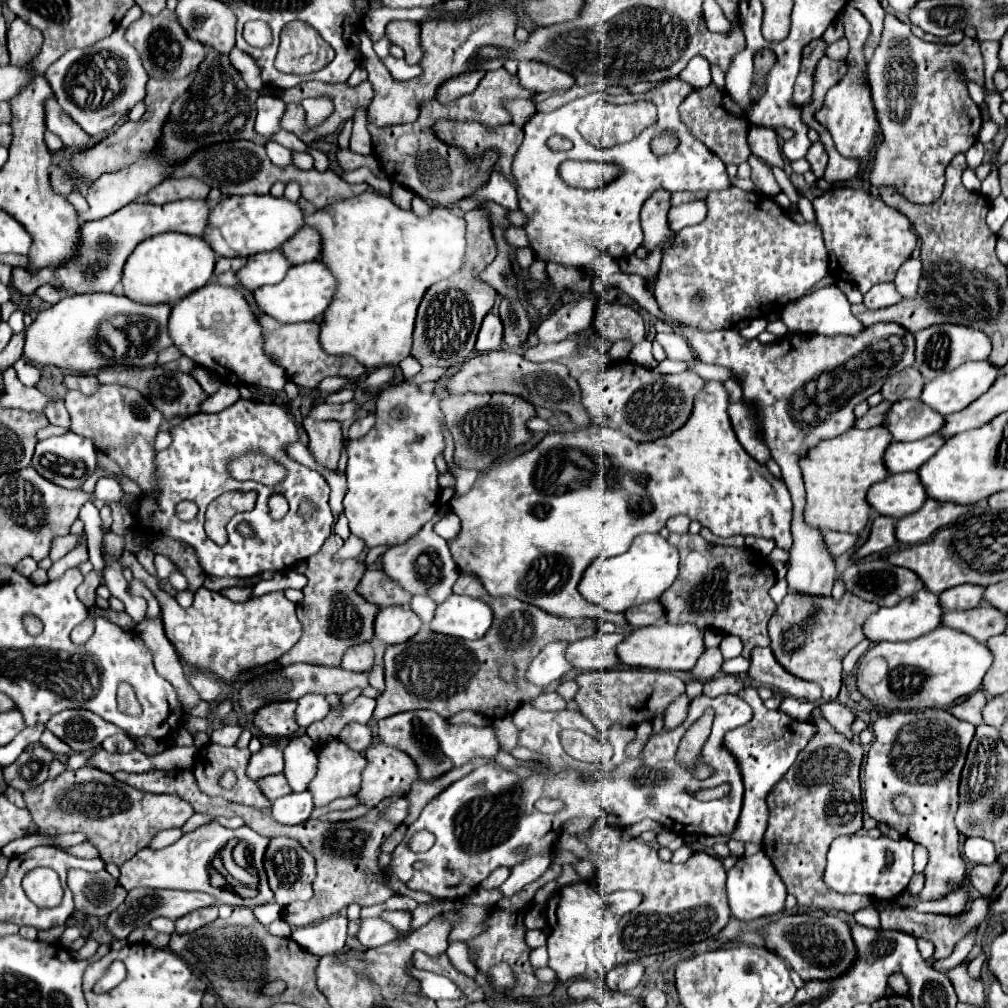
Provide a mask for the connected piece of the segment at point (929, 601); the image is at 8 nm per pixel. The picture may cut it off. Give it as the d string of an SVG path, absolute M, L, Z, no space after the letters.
M922 588L918 594L902 600L900 604L892 606L892 608L880 608L876 614L872 614L866 622L864 622L864 634L870 642L906 642L906 640L914 640L924 636L926 632L932 632L934 628L938 628L942 624L942 614L944 608L940 606L940 598L938 594L932 594L930 590Z

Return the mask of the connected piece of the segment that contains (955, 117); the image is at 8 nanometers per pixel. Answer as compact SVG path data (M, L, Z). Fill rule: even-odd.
M886 16L884 34L880 46L876 48L870 64L868 64L868 82L872 90L872 100L880 116L880 126L884 130L884 142L876 148L876 156L870 166L868 180L872 186L896 186L912 202L932 202L940 198L944 186L944 170L952 162L952 158L960 152L966 152L976 140L982 126L980 108L968 96L964 88L964 78L960 78L952 62L960 62L966 70L966 80L974 80L978 86L984 86L984 58L980 52L980 44L964 38L960 44L934 44L916 38L908 26L904 26L894 16Z

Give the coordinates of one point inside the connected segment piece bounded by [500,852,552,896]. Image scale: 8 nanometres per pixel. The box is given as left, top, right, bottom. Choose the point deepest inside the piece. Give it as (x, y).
(533, 867)

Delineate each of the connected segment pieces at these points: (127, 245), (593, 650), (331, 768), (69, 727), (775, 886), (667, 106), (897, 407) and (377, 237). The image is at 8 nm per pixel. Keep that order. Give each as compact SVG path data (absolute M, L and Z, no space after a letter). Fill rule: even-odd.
M178 200L162 206L132 202L128 208L114 212L112 216L84 222L84 256L80 256L80 264L76 264L76 268L56 268L56 278L66 292L112 292L122 278L122 266L126 258L144 238L170 230L190 236L204 236L208 228L208 216L210 208L206 200Z
M596 632L590 638L572 642L568 646L568 660L576 670L612 670L618 664L616 646L624 640L624 634Z
M340 740L318 750L318 772L308 790L316 806L326 806L340 796L354 796L362 786L362 772L368 760Z
M62 710L46 722L46 728L64 740L74 752L96 750L104 738L120 732L118 726L90 710Z
M760 850L754 856L742 856L734 864L732 870L728 870L728 904L732 908L732 916L739 920L752 920L761 916L770 916L776 914L784 908L784 898L787 896L787 890L774 870L774 864L770 862L768 856Z
M668 78L668 80L664 80L664 84L662 86L658 86L656 90L650 90L650 92L646 92L646 94L632 94L627 91L626 88L622 86L606 86L604 82L592 82L592 84L596 84L596 92L588 92L586 94L587 98L582 98L584 96L580 96L580 100L575 100L579 98L574 98L574 102L568 102L568 104L564 104L562 108L558 108L558 110L554 110L554 112L536 112L528 122L526 122L526 126L524 126L524 142L522 142L522 146L520 146L520 150L518 150L518 154L516 154L516 158L514 158L514 164L512 164L512 170L514 170L514 178L516 178L516 184L518 184L518 202L520 202L520 210L522 212L526 212L528 214L528 238L530 238L530 248L534 250L534 256L536 256L536 260L554 260L554 262L560 262L560 264L564 264L564 266L574 266L574 268L584 268L586 264L590 264L596 256L598 256L598 252L606 252L608 256L612 256L612 258L622 258L622 256L628 256L628 254L634 254L640 246L642 246L642 228L640 228L640 208L642 208L642 204L644 204L644 200L656 190L656 188L666 188L666 190L670 190L670 192L676 192L676 190L692 190L692 192L698 192L698 190L708 190L708 192L712 192L712 190L724 190L724 188L728 188L730 186L730 180L728 180L728 174L726 174L726 166L724 166L724 162L708 148L708 146L704 146L698 138L694 138L692 134L690 134L690 130L688 130L688 126L680 120L680 114L678 114L678 106L680 106L680 102L682 102L682 98L684 96L688 96L688 92L692 90L692 86L690 84L684 84L684 82L680 82L678 78ZM620 88L624 88L626 92L624 94L620 94L618 90ZM636 100L648 100L652 104L656 104L658 110L658 120L656 120L656 124L652 124L652 126L648 126L640 136L636 136L634 140L630 140L630 142L626 142L626 144L616 144L616 146L612 146L612 148L608 148L608 150L604 150L604 148L594 148L592 144L588 144L588 140L584 140L582 136L580 136L580 132L578 132L578 127L581 121L586 116L588 110L590 108L594 108L596 104L600 104L600 102L612 102L614 105L624 105L624 104L632 104L636 102ZM574 106L588 107L586 110L577 109L577 116L582 116L582 118L577 118L572 114L574 110ZM662 130L676 130L678 132L678 136L680 136L680 146L678 146L678 150L676 152L672 152L672 154L668 154L668 156L664 156L664 158L656 158L652 152L650 152L650 140L652 140L652 136L656 134L656 132L662 132ZM554 134L560 134L560 136L566 136L566 138L570 138L572 142L574 142L574 148L572 150L568 150L568 152L552 152L548 146L546 146L546 140L550 138L550 136L554 136ZM564 160L596 160L596 162L610 162L610 164L616 164L616 166L620 166L622 168L622 172L618 174L618 178L616 180L612 180L610 184L606 184L606 186L602 186L600 190L582 190L582 188L570 188L570 186L566 186L562 180L560 180L560 176L558 176L558 166L564 162Z
M900 400L892 406L884 426L896 442L912 442L936 434L944 426L944 416L928 408L922 400Z
M364 192L340 204L324 206L316 214L306 216L306 224L320 228L324 236L322 260L336 272L340 292L328 306L322 322L320 344L328 354L354 356L366 368L398 366L412 348L412 328L418 306L432 284L458 274L466 266L466 220L456 205L434 206L430 214L416 216L412 210L398 208L388 196L378 192Z

